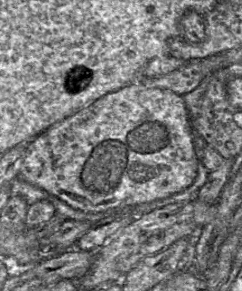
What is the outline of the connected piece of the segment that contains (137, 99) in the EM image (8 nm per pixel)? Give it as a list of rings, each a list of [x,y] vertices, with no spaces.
[[[135,79],[31,139],[17,177],[58,197],[74,209],[97,213],[148,203],[181,192],[193,183],[197,164],[192,126],[183,97],[169,89],[146,87]]]

